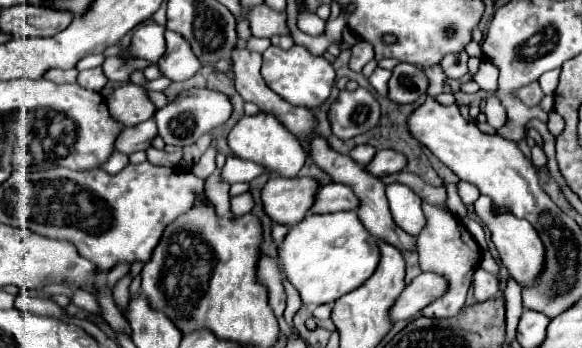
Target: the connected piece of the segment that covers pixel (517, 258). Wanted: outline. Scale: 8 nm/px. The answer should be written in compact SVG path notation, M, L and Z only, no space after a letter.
M481 195L475 201L475 211L477 215L487 223L487 227L491 229L493 235L493 243L499 251L501 263L507 267L509 275L521 285L531 285L537 279L537 273L541 271L541 265L545 265L545 249L541 245L541 237L537 235L537 231L533 229L533 225L525 219L517 219L513 215L495 215L493 213L493 201L487 195Z

